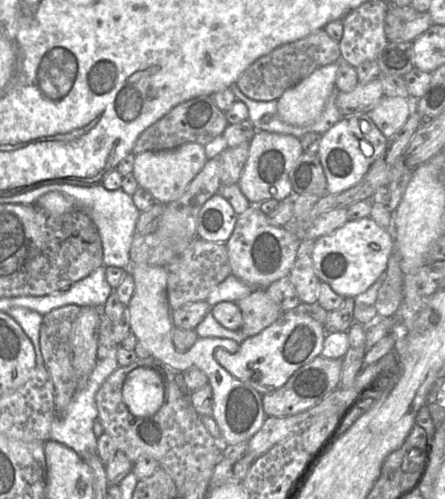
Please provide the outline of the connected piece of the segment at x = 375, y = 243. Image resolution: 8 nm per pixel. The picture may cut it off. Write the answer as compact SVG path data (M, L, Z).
M371 217L348 220L331 234L318 238L311 254L314 269L322 282L344 298L355 298L365 292L386 271L394 248L390 231Z

